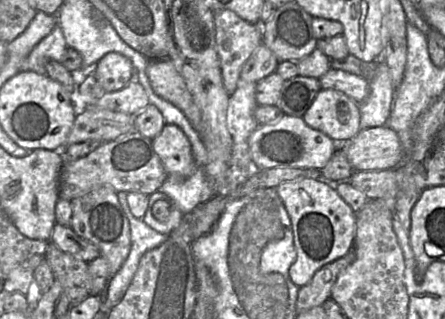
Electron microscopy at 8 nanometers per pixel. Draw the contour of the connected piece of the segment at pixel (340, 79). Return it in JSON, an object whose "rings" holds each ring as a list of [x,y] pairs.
{"rings":[[[330,68],[319,81],[322,88],[341,91],[358,104],[364,102],[370,93],[368,80],[341,69]]]}

